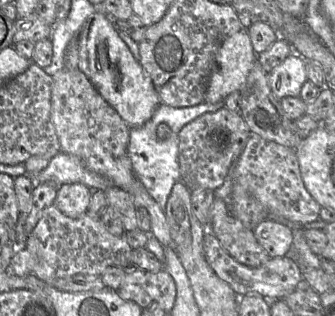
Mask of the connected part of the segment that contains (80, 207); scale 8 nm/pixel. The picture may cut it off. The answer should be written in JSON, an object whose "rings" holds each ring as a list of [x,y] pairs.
{"rings":[[[79,183],[58,187],[53,205],[67,217],[76,219],[83,216],[90,204],[92,190]]]}

